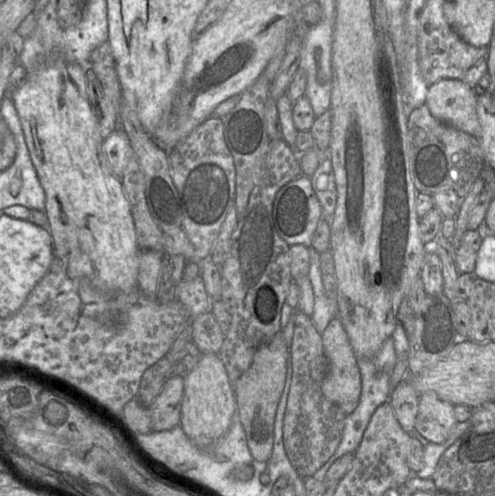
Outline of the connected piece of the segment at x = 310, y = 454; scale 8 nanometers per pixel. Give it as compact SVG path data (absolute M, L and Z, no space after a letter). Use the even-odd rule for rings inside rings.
M295 310L295 328L289 347L292 378L283 419L283 443L292 466L305 479L313 476L335 453L342 439L347 415L322 391L322 383L328 372L328 359L321 334L315 329L311 316Z

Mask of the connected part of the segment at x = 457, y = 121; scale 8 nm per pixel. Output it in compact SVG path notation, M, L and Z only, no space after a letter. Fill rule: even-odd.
M443 79L428 87L425 105L439 121L479 138L477 96L462 80Z

